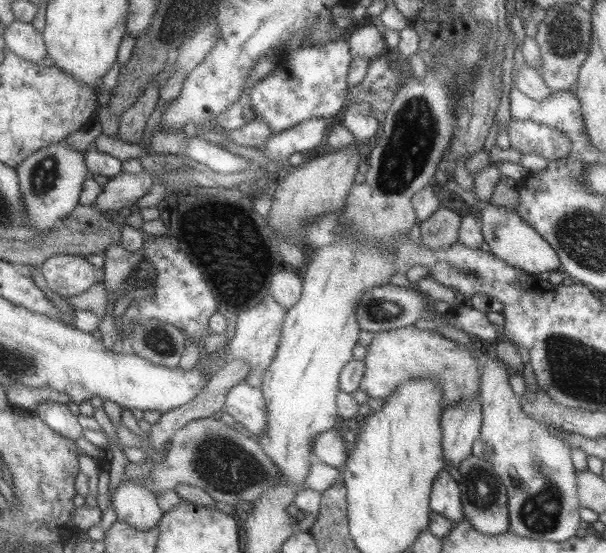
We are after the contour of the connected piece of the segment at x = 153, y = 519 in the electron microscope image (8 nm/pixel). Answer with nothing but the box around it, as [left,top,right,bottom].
[111,479,163,531]

